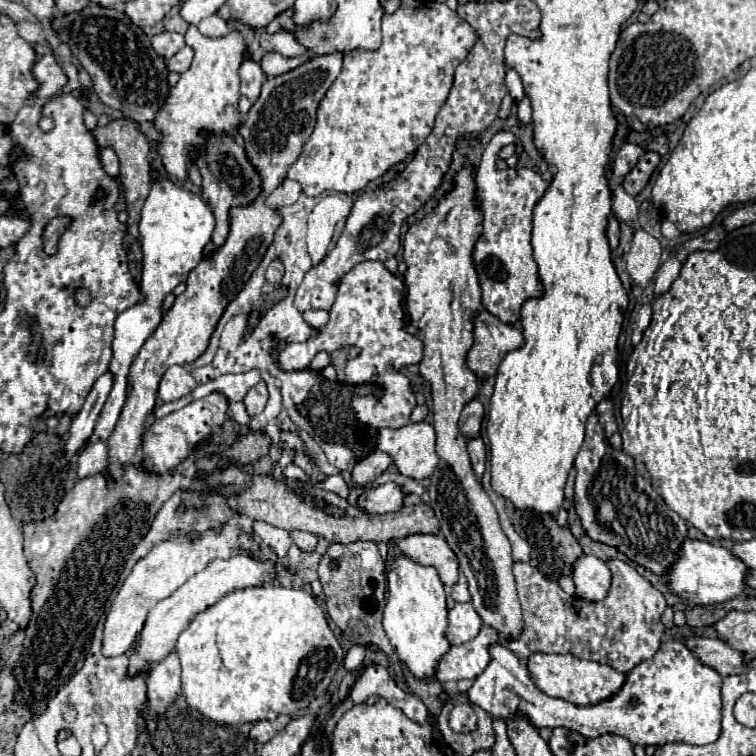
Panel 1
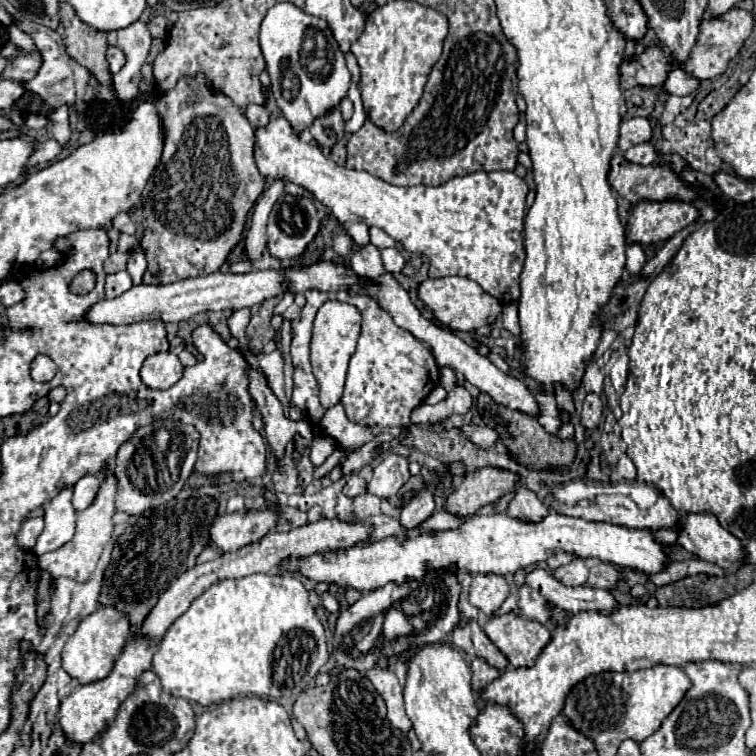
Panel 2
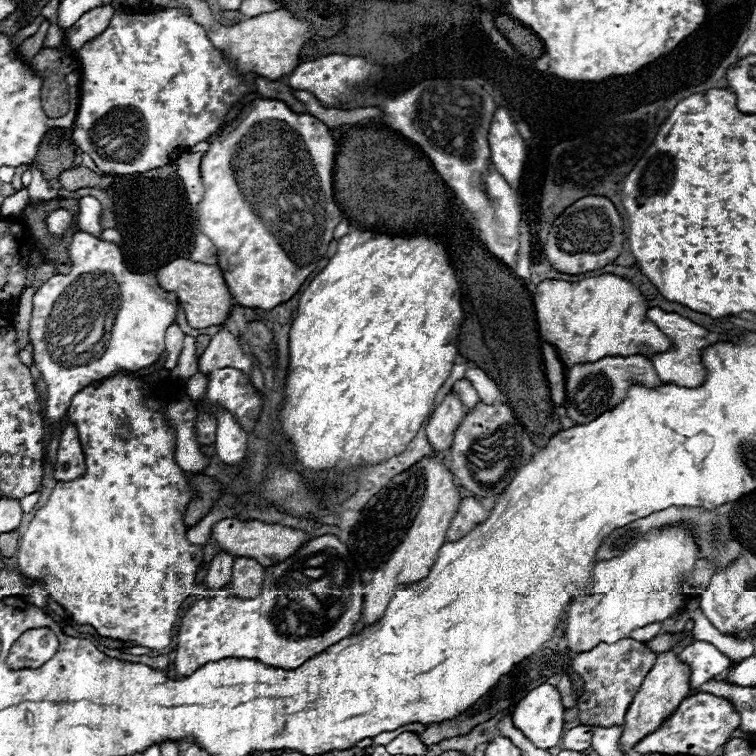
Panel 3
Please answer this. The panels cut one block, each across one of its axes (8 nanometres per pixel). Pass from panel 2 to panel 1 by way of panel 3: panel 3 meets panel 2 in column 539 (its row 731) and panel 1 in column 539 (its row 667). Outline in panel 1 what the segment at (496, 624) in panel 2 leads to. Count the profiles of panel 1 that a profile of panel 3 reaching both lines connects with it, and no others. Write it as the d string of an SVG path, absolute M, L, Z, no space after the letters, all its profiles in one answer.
M534 654L528 658L528 668L530 674L534 676L534 682L538 688L552 696L552 698L562 698L574 706L594 706L600 704L612 696L616 696L624 682L626 674L616 672L608 664L598 664L592 660L580 660L572 654Z

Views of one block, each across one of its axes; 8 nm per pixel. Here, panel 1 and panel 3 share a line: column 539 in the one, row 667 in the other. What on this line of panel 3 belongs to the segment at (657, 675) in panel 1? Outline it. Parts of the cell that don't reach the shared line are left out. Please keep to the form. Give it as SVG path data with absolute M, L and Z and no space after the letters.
M708 642L690 644L680 652L680 660L690 668L690 686L698 688L710 678L716 678L720 672L730 668L732 660L724 656L718 648Z

